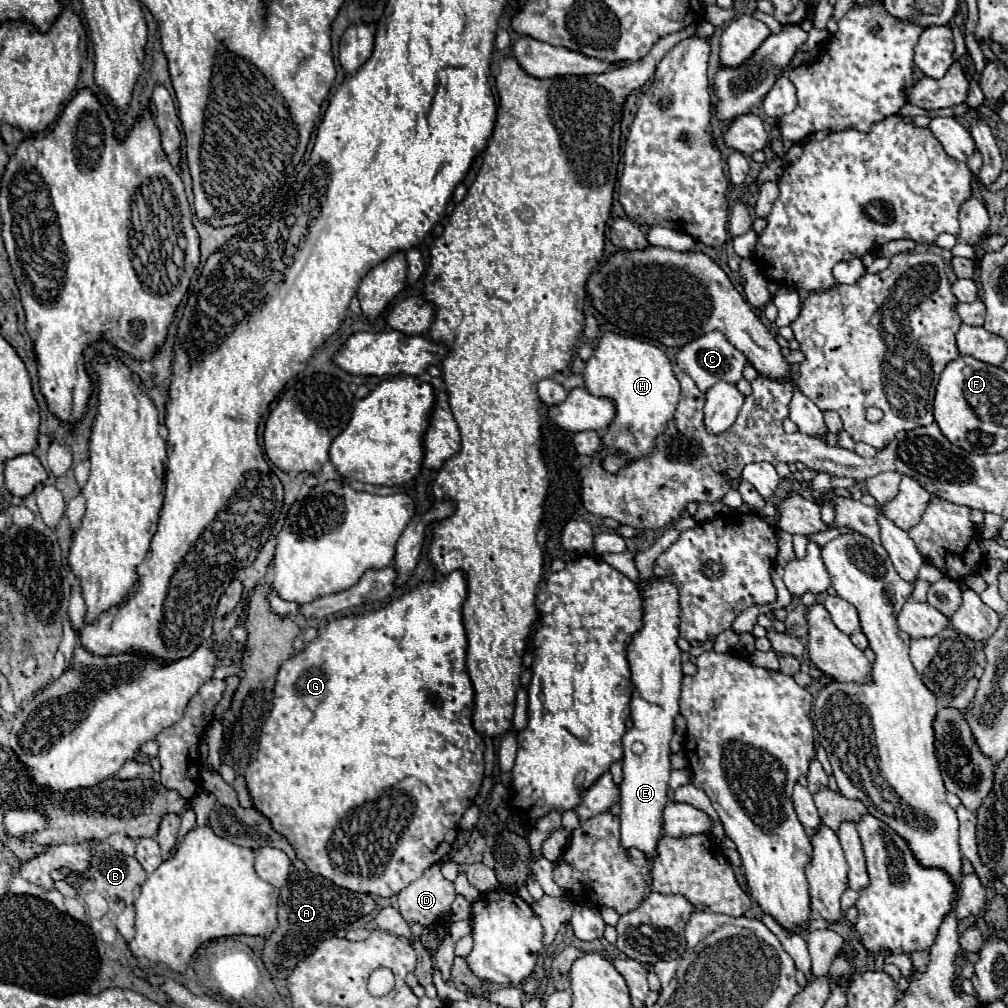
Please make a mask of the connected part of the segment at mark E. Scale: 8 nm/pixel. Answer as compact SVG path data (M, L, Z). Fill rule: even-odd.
M654 577L644 585L644 627L632 637L628 645L628 661L632 671L632 729L626 731L624 743L624 767L622 767L622 783L620 783L620 845L628 853L630 849L638 849L646 855L652 865L656 857L656 845L662 837L662 811L668 803L668 781L670 781L670 739L674 735L674 717L680 713L680 649L676 645L678 639L678 623L680 623L680 603L678 591L672 583L660 581ZM634 743L644 745L642 755L632 753Z

